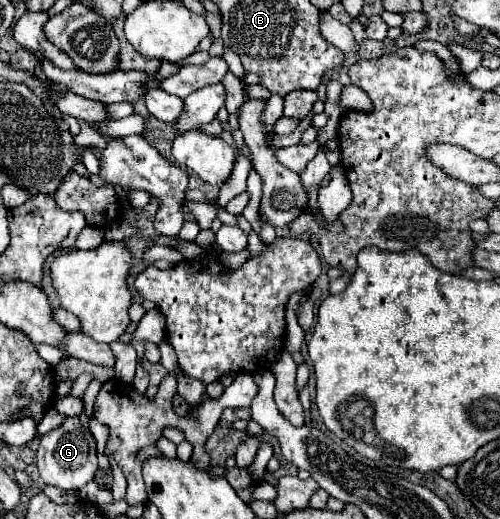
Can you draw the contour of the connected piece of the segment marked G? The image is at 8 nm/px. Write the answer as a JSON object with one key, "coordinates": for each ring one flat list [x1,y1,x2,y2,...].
{"coordinates":[[66,416,66,420,58,428,40,436,36,466,40,470,40,478,50,486,62,490,84,488,88,482,94,480,94,472,98,468,98,452,96,452,96,440,92,432,84,428,78,416]]}

